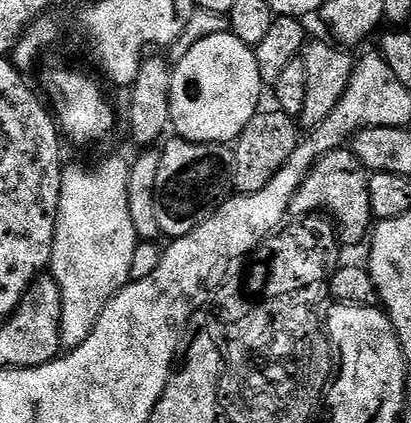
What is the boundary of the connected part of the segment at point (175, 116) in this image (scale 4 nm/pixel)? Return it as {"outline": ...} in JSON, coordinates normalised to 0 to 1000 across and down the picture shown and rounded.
{"outline":[[[560,73],[550,78],[530,78],[528,83],[509,83],[499,92],[489,92],[489,102],[470,102],[470,111],[460,111],[460,121],[450,121],[450,130],[440,142],[423,147],[416,165],[416,284],[411,288],[418,307],[428,305],[433,322],[450,333],[487,333],[494,343],[530,343],[535,338],[562,338],[589,319],[589,305],[601,291],[633,265],[630,217],[645,210],[645,194],[635,187],[635,177],[625,168],[625,144],[620,139],[620,121],[613,109],[586,102],[586,92],[569,87]]]}

